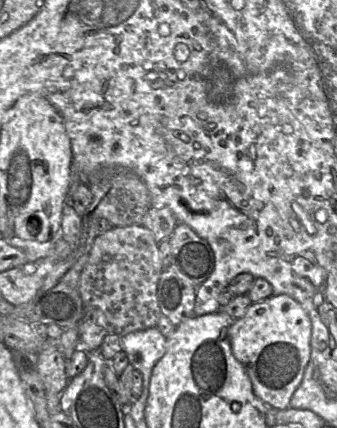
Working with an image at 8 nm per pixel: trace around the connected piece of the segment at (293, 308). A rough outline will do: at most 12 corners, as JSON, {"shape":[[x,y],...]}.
{"shape":[[287,294],[230,326],[233,355],[269,409],[289,408],[312,321]]}

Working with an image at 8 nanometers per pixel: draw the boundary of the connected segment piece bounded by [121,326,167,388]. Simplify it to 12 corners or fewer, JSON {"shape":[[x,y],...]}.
{"shape":[[155,326],[122,336],[129,363],[150,388],[167,338]]}

